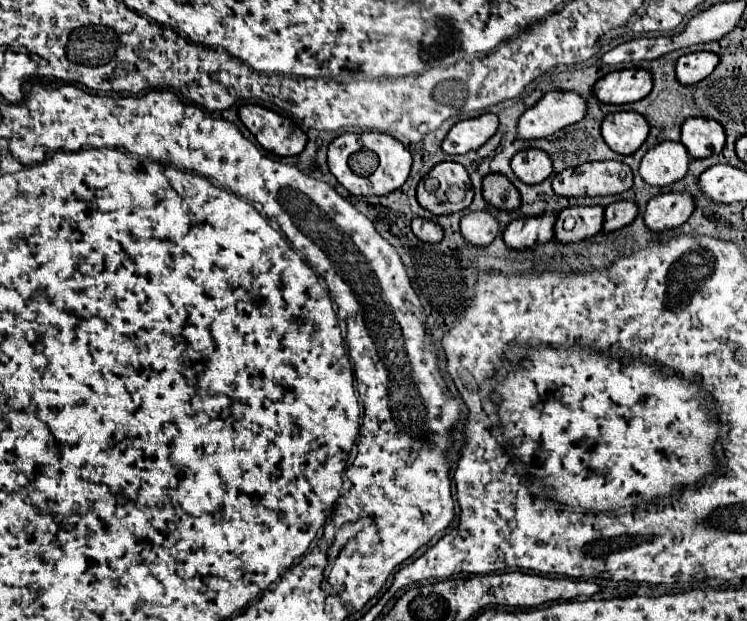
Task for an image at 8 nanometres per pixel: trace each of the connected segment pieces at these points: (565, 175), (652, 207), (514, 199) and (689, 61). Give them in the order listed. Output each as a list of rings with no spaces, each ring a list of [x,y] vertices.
[[[619,160],[585,162],[567,168],[553,178],[553,190],[559,196],[607,196],[621,194],[633,184],[631,168]]]
[[[665,192],[649,200],[643,216],[649,230],[661,232],[681,226],[691,216],[693,210],[695,202],[689,192]]]
[[[487,174],[483,178],[483,198],[501,210],[515,210],[519,206],[517,188],[501,174]]]
[[[691,52],[677,60],[677,76],[683,84],[695,84],[707,78],[715,66],[719,64],[719,56],[713,52]]]

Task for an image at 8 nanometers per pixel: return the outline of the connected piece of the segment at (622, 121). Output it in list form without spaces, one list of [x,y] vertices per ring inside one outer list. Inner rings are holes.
[[[613,112],[603,120],[603,138],[619,154],[633,154],[647,138],[649,124],[639,112]]]

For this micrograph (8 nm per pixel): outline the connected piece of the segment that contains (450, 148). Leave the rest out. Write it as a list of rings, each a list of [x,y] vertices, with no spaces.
[[[481,114],[477,118],[461,120],[449,130],[441,148],[447,154],[465,154],[469,150],[483,146],[495,134],[497,126],[499,126],[497,114]]]

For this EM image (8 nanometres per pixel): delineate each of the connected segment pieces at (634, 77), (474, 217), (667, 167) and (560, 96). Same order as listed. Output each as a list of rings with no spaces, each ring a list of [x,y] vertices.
[[[643,68],[615,70],[595,84],[595,96],[605,104],[627,104],[645,98],[653,88],[651,72]]]
[[[469,212],[461,218],[461,232],[465,240],[471,240],[471,244],[487,246],[493,242],[493,238],[499,234],[499,222],[489,212]]]
[[[659,142],[655,148],[647,150],[641,160],[639,174],[647,184],[667,186],[683,178],[689,166],[687,148],[681,142]]]
[[[551,90],[519,118],[517,136],[523,140],[551,136],[557,130],[579,122],[585,112],[587,100],[581,94]]]

